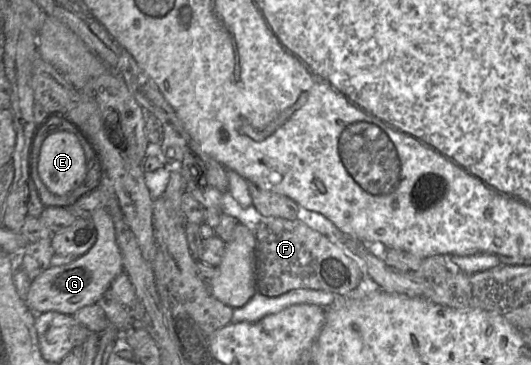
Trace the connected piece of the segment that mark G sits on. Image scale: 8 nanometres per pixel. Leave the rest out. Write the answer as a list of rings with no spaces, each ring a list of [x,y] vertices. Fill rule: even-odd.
[[[98,208],[93,211],[91,220],[97,230],[97,239],[91,249],[70,263],[50,266],[32,281],[26,303],[34,314],[57,311],[74,315],[80,308],[97,303],[113,279],[124,271],[111,215],[105,208]]]

